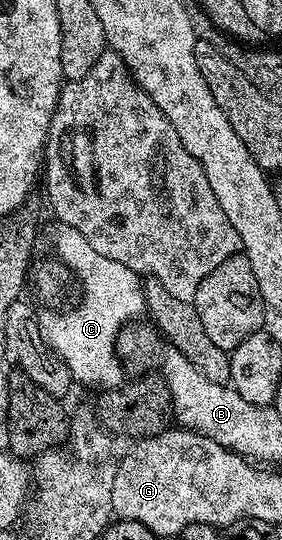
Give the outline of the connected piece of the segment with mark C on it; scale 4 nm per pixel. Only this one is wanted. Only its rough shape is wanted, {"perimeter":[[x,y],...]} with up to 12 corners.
{"perimeter":[[55,226],[82,302],[41,314],[75,382],[114,389],[123,325],[147,312],[143,278]]}

